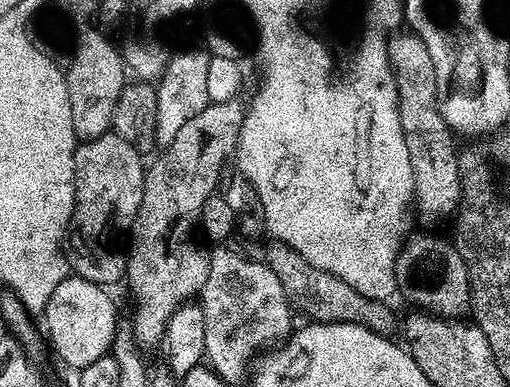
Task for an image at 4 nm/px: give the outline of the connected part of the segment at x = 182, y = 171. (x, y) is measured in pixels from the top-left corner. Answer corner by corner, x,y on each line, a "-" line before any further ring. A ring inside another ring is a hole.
235,98
230,101
220,103
211,103
204,110
200,110
200,114
196,114
196,118
184,122
184,127
176,133
176,138
172,138
170,144
165,145
161,149
162,153
155,158
154,161
149,161
146,168
146,177
144,178
144,194
140,198
140,210
132,217
134,224
130,228
130,240
128,236
128,255
126,258
126,275
124,277
125,287
130,287
130,296
134,299
134,332
132,331
132,339
134,343
141,346
143,349
150,348
153,344
161,345
163,343
166,327
169,320
176,314
179,307
189,305
204,290
204,282
208,282
208,266
210,265
210,252
207,249
202,249
198,245
200,241
200,221
202,219
202,211
204,210
204,202
208,202
210,196
215,195
219,191
218,179
222,176
222,166
226,162
226,155
233,153
238,146
238,135
242,129
242,118
244,115
244,104
241,104
241,99

